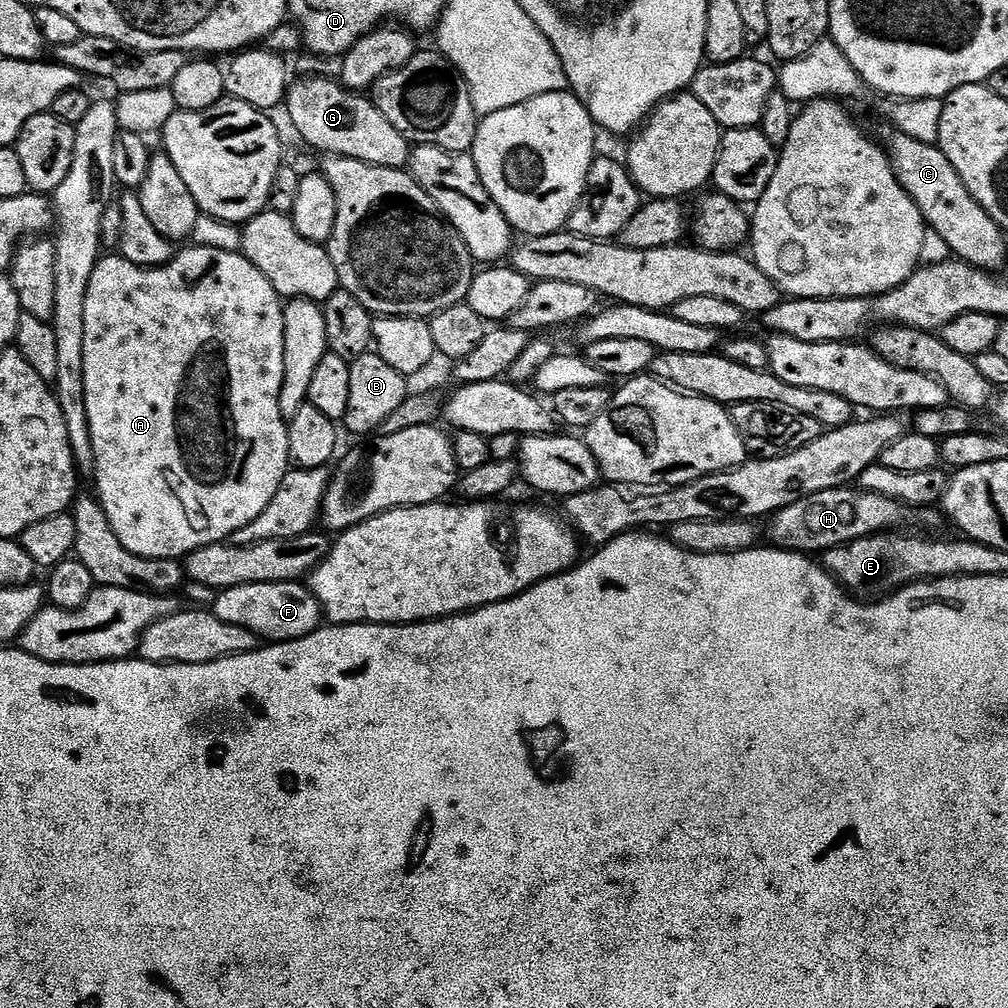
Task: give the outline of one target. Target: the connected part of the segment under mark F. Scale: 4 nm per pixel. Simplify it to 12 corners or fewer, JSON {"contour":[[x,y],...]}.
{"contour":[[304,582],[223,589],[214,611],[264,642],[322,624]]}

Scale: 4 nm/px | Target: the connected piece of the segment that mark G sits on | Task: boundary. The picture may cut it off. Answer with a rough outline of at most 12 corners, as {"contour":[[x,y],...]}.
{"contour":[[295,81],[287,108],[320,154],[409,167],[410,141],[367,95]]}

